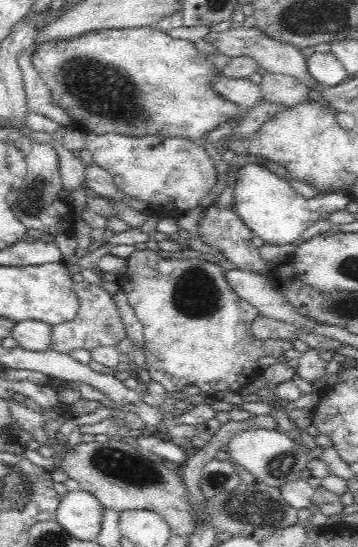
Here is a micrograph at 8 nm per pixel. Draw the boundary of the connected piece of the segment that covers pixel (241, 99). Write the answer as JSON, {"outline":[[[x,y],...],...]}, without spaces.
{"outline":[[[218,72],[218,76],[212,81],[211,89],[234,105],[250,106],[251,109],[263,99],[259,86],[251,80],[228,78],[222,72]]]}

